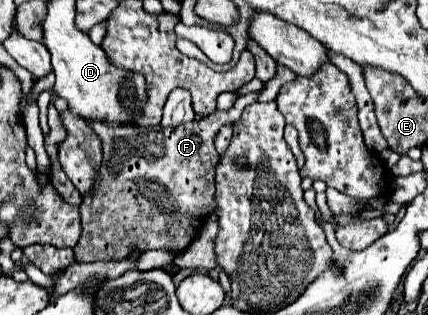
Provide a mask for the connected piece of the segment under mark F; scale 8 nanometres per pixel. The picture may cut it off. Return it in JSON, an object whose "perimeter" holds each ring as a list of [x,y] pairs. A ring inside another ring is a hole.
{"perimeter":[[[261,91],[257,93],[249,93],[249,95],[243,95],[235,101],[235,105],[225,113],[225,111],[213,111],[211,115],[203,117],[203,119],[197,119],[197,121],[191,121],[191,123],[185,123],[185,125],[179,125],[179,127],[135,127],[135,125],[127,125],[127,127],[119,127],[115,131],[111,131],[111,127],[103,127],[101,123],[91,123],[91,129],[99,135],[101,139],[101,149],[103,149],[103,163],[99,167],[99,175],[95,179],[95,187],[83,197],[83,203],[81,203],[81,219],[83,219],[83,235],[79,239],[79,243],[73,247],[75,251],[75,263],[93,263],[93,261],[99,261],[99,259],[125,259],[131,251],[149,251],[149,249],[169,249],[169,251],[177,251],[177,243],[175,243],[175,233],[195,233],[199,229],[199,225],[203,223],[205,215],[209,215],[213,209],[215,209],[215,169],[217,169],[217,163],[219,163],[219,153],[215,151],[215,137],[219,133],[219,129],[225,125],[225,123],[237,123],[237,119],[243,115],[243,109],[251,103],[255,103],[259,99]]]}

